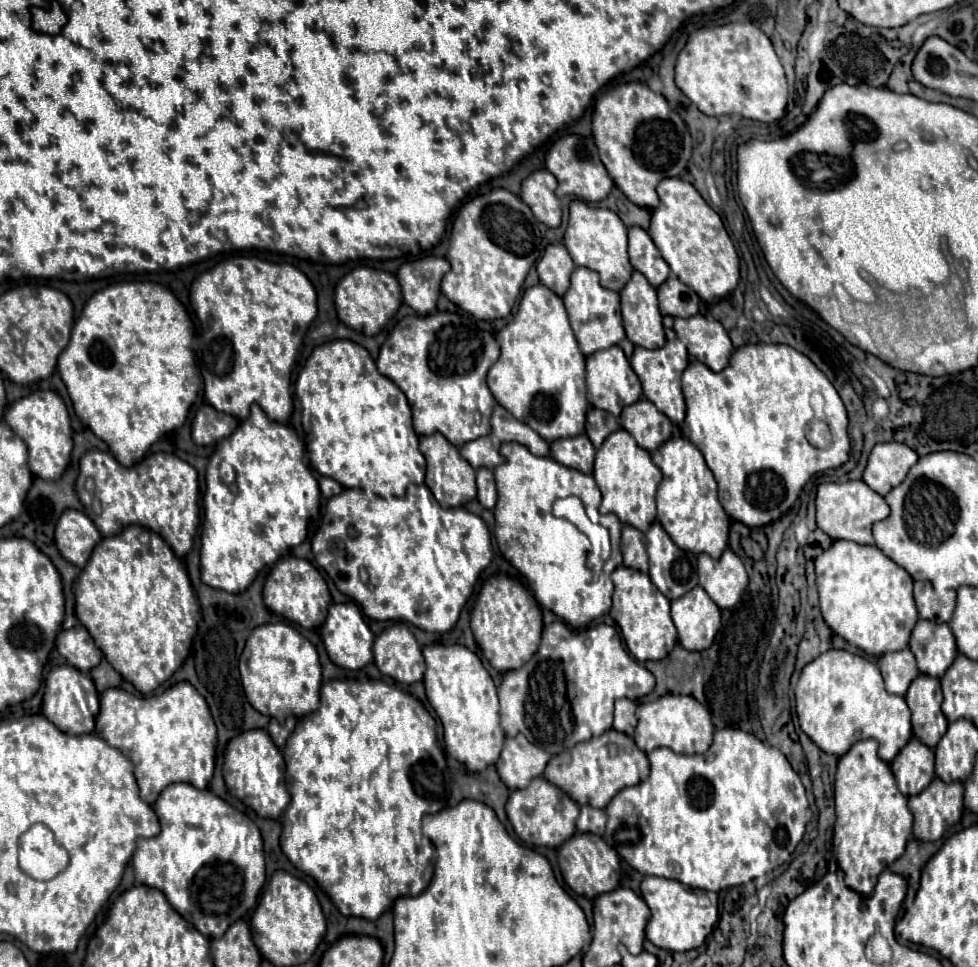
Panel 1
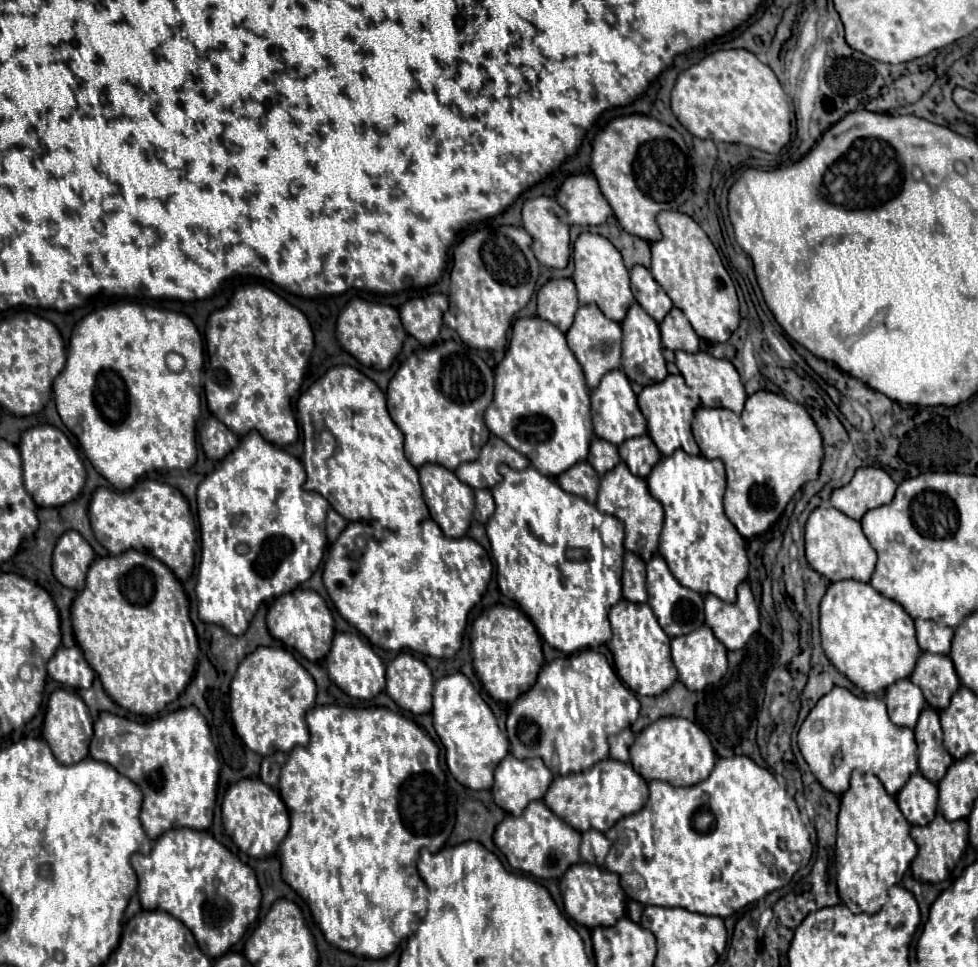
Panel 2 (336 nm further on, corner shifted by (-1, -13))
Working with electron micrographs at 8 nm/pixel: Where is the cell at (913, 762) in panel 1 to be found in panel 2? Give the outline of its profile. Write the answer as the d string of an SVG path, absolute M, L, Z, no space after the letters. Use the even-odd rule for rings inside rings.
M913 774L895 800L913 826L927 826L937 814L937 786L923 774Z

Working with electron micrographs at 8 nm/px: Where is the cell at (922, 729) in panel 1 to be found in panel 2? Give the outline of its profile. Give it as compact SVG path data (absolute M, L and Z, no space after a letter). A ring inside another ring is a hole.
M925 708L915 726L915 738L919 746L919 772L937 784L945 770L953 764L953 758L943 746L943 732L939 724L939 714L933 708Z

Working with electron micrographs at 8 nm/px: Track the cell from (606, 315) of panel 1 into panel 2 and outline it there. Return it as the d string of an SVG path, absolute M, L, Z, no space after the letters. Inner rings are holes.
M595 304L579 306L579 310L575 314L575 322L573 322L571 330L567 332L567 344L585 374L589 390L597 388L597 382L609 370L617 370L621 366L622 328L617 322L609 320Z

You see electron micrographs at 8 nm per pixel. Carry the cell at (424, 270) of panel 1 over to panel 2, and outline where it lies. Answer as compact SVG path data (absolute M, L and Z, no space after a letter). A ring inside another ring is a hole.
M431 294L425 298L411 298L401 306L399 314L405 332L417 338L421 344L429 346L439 336L445 310L447 298L443 294Z

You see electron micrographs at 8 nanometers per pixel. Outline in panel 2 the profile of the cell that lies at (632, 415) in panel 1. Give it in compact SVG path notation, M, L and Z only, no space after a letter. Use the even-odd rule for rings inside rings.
M647 434L619 444L619 454L621 454L621 460L629 466L629 470L639 478L647 478L651 468L661 458L661 452L657 450L657 446Z

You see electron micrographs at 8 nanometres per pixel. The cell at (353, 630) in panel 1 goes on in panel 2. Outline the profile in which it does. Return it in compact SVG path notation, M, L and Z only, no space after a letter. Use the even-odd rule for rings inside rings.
M337 632L333 638L331 652L327 654L323 664L329 672L329 678L351 698L369 700L369 698L375 698L379 692L385 690L385 664L373 652L373 648L367 642L363 642L361 636L357 636L357 634Z

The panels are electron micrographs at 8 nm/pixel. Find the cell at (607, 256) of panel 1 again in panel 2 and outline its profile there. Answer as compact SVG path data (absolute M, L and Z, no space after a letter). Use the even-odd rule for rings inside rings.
M585 232L575 240L573 260L575 260L573 282L577 286L579 302L581 304L597 304L599 310L607 318L611 318L615 322L623 322L629 306L633 304L633 294L629 288L629 272L623 264L619 250L607 238L599 236L599 234Z

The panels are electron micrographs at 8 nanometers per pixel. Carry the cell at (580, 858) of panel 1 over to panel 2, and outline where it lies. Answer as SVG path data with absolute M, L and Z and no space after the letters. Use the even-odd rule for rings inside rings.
M579 862L577 866L571 866L565 876L561 878L561 890L563 890L563 906L569 918L573 918L577 924L583 924L587 928L597 928L597 926L615 926L617 920L625 916L625 892L619 886L617 874L587 864Z

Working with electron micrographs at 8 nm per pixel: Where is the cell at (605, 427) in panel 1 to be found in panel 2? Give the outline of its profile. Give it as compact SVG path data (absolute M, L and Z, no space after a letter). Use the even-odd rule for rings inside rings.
M595 438L591 442L591 450L589 450L589 458L587 462L597 470L599 476L603 476L605 472L613 470L613 466L617 466L621 462L619 454L617 454L617 446L601 440L601 438Z

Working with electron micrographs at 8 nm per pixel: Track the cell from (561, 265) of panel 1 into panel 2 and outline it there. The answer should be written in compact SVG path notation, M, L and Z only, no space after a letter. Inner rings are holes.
M571 278L549 280L537 294L537 316L567 332L579 308L577 290Z

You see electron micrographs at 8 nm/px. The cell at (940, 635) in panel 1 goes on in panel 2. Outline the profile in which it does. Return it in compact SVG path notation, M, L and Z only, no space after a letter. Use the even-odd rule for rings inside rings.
M923 652L909 680L923 690L925 700L929 706L933 706L933 710L945 710L945 706L949 706L949 698L959 688L953 662L943 654Z

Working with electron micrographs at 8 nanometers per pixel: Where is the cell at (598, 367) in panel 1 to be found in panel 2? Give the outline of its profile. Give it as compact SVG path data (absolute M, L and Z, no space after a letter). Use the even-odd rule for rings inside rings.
M613 370L605 374L599 386L591 392L591 416L593 416L593 430L597 438L605 438L619 446L625 438L637 438L647 432L647 420L637 406L637 396L631 390L627 376L621 370Z

